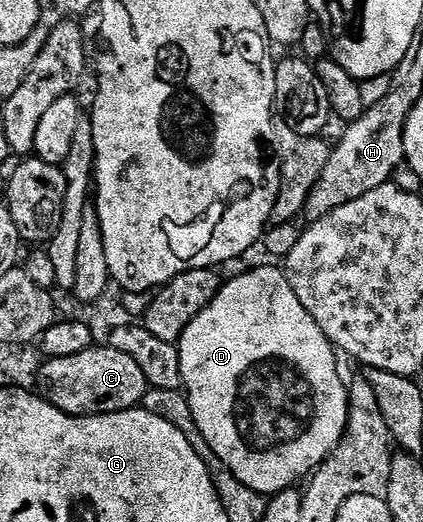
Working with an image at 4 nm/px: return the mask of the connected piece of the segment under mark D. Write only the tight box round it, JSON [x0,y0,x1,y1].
[177,267,350,495]

